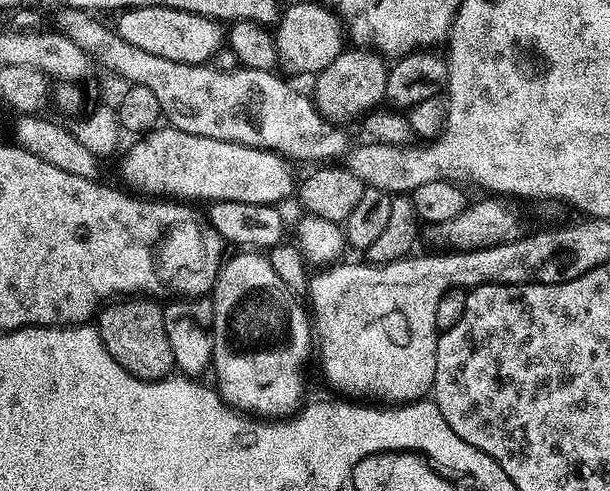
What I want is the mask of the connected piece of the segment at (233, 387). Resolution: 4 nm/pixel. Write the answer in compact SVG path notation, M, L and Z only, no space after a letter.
M243 249L235 254L239 255L224 258L213 288L211 358L213 371L215 369L214 382L219 396L236 411L279 421L294 415L304 402L299 366L313 355L313 323L304 304L285 289L284 276L279 276L278 269L263 256L266 254L255 249Z

